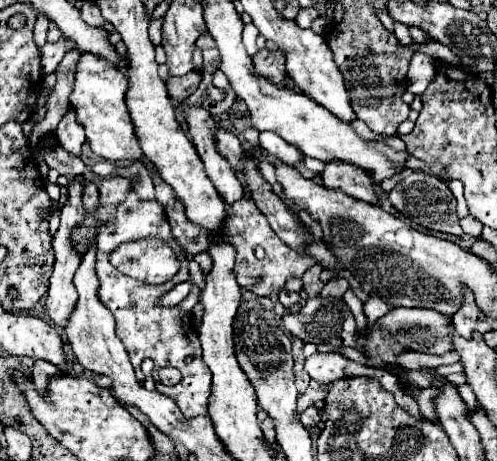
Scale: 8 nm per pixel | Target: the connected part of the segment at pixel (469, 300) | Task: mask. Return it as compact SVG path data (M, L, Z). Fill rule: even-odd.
M462 286L462 292L464 292L464 300L462 300L460 310L452 316L452 322L454 322L454 328L456 328L462 336L470 338L472 332L476 330L478 306L476 306L476 302L474 302L474 294L472 294L466 286Z

